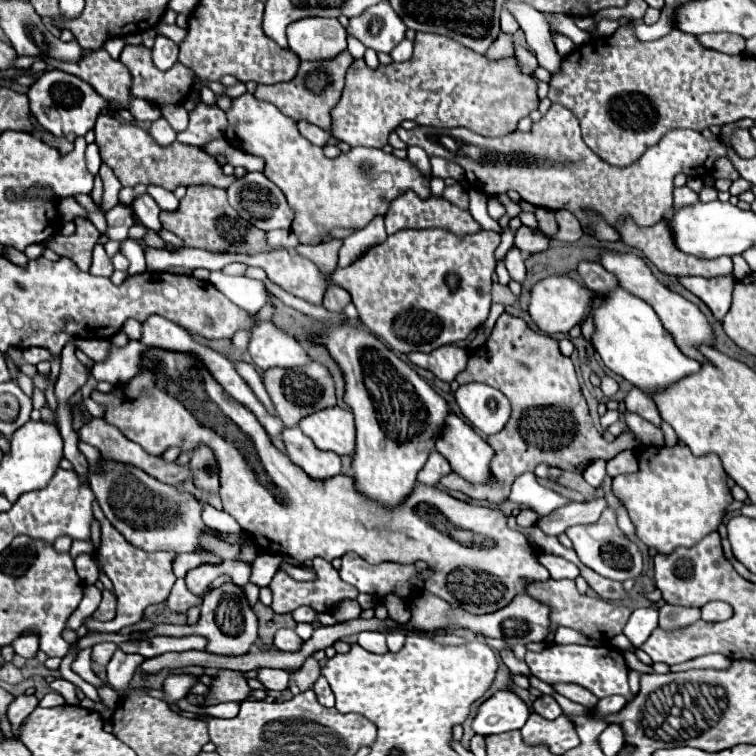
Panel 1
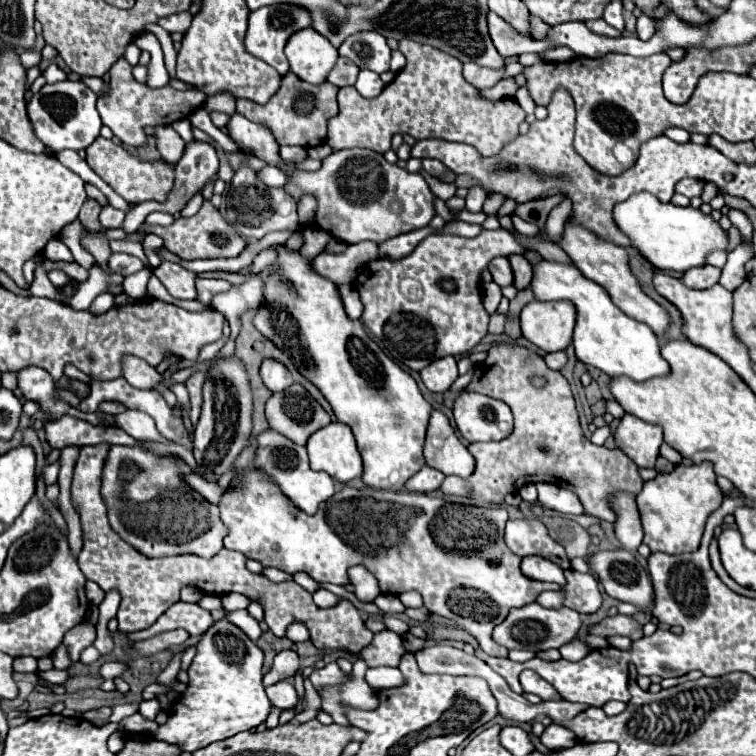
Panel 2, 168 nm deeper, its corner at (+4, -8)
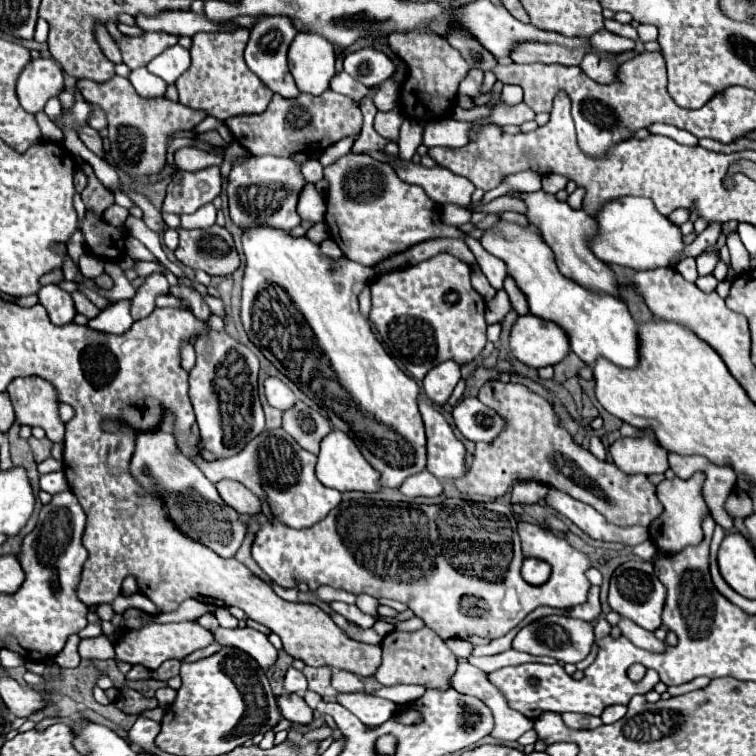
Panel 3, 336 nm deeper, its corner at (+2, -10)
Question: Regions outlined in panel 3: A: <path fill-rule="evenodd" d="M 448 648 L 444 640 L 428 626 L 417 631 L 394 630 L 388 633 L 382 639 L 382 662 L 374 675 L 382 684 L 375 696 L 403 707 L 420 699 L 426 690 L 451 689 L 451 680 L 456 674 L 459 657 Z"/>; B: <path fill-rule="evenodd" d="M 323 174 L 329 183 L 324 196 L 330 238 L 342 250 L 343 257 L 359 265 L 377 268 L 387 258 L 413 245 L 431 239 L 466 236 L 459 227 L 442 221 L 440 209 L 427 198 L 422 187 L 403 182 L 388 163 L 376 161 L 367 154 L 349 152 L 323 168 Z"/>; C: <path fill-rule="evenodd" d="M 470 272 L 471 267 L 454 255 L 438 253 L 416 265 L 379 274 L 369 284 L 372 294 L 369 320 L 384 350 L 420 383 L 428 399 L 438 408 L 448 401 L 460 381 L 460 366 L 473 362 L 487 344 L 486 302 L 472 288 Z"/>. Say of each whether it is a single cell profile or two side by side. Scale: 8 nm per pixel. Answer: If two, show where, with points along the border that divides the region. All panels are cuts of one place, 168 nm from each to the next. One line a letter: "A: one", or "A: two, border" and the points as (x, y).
A: two, border (382, 686), (405, 683), (421, 685), (427, 689)
B: one
C: two, border (460, 365), (450, 359), (444, 360), (434, 366), (423, 377), (421, 382)

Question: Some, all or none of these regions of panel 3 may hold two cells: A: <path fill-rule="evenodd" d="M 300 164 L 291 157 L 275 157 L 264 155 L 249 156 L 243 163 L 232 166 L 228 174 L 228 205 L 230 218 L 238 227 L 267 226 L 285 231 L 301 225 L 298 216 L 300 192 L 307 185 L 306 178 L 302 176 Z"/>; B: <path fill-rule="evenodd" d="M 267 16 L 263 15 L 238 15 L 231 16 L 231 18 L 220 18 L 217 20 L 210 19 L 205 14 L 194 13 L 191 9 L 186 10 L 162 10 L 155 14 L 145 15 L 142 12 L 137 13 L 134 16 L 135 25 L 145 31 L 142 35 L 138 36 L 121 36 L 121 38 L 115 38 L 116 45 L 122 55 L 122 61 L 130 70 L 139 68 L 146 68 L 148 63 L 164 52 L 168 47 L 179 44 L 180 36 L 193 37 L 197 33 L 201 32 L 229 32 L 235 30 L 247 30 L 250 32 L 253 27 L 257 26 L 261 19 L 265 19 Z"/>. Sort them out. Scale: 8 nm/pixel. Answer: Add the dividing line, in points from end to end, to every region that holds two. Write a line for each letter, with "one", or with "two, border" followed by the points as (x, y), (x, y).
A: one
B: two, border (145, 32), (170, 32), (179, 37)

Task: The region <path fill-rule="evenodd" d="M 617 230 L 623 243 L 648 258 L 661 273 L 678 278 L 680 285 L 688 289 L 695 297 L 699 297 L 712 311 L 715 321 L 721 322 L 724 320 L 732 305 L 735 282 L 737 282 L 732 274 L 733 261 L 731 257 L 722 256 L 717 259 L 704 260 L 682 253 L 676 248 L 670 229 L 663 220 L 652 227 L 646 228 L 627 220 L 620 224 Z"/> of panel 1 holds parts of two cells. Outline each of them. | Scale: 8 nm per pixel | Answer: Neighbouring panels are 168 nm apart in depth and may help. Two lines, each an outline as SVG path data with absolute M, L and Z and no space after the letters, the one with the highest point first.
M627 220L625 223L617 227L618 233L621 235L621 241L632 247L634 251L638 251L640 255L645 256L660 270L661 273L670 276L685 277L698 276L704 278L721 277L732 274L733 261L731 257L722 256L717 259L704 260L699 257L688 256L676 248L670 229L666 223L661 220L652 227L642 228L634 224L633 221Z
M733 274L714 278L678 277L678 282L708 306L715 321L724 320L732 305L735 282L737 282Z

